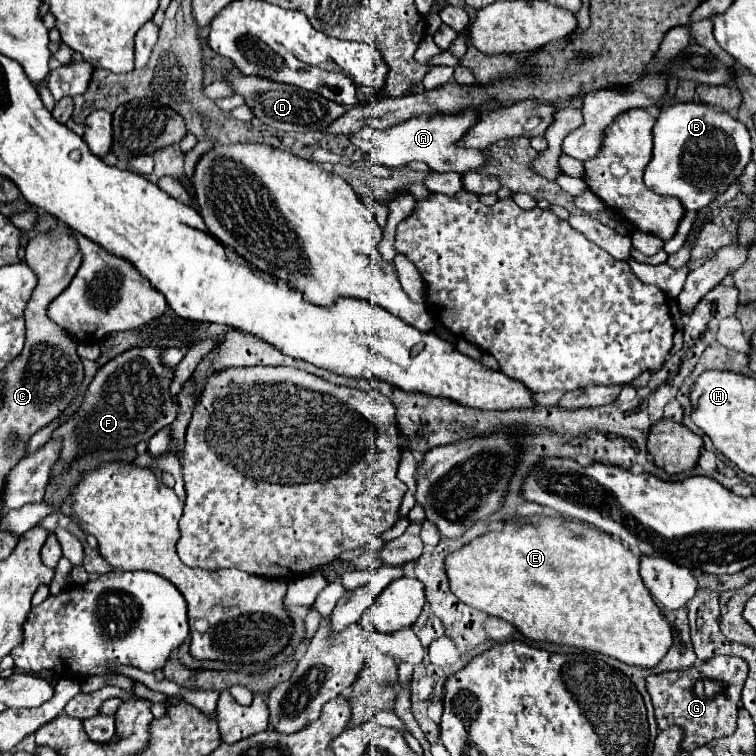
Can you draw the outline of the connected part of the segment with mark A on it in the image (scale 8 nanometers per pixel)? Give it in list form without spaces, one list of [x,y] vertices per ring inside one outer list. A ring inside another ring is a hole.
[[[466,112],[466,116],[414,116],[388,130],[362,128],[350,136],[350,142],[364,150],[372,160],[388,168],[400,168],[414,160],[426,162],[434,172],[458,172],[466,174],[488,162],[486,152],[470,152],[470,148],[454,148],[454,144],[466,134],[466,128],[478,120],[476,112]]]

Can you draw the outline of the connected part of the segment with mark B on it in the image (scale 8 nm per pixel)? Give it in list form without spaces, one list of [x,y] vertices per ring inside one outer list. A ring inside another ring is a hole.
[[[674,102],[664,106],[656,120],[654,150],[652,160],[644,170],[644,184],[660,196],[678,198],[688,212],[698,212],[706,204],[710,204],[718,194],[724,194],[730,188],[730,184],[734,184],[734,180],[742,174],[742,168],[750,162],[750,154],[750,134],[742,122],[702,102]]]

